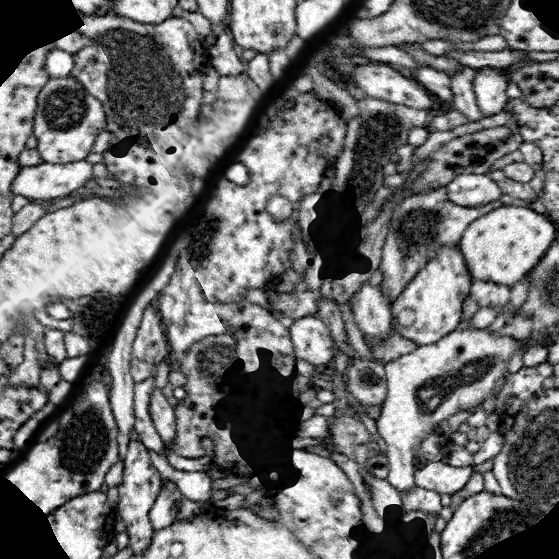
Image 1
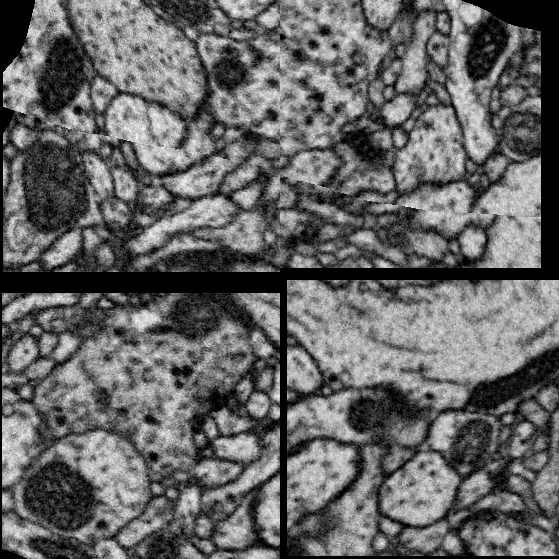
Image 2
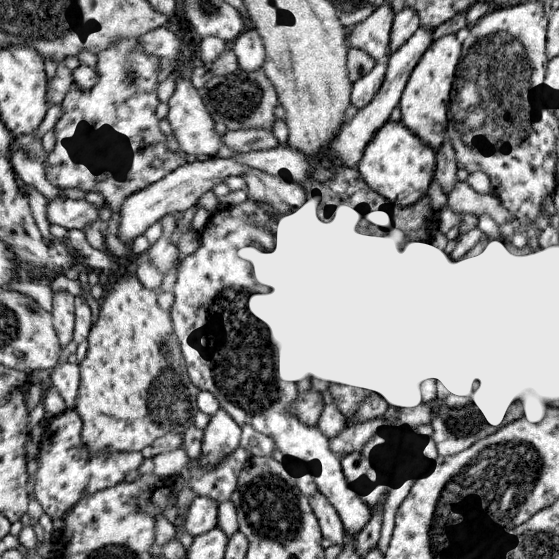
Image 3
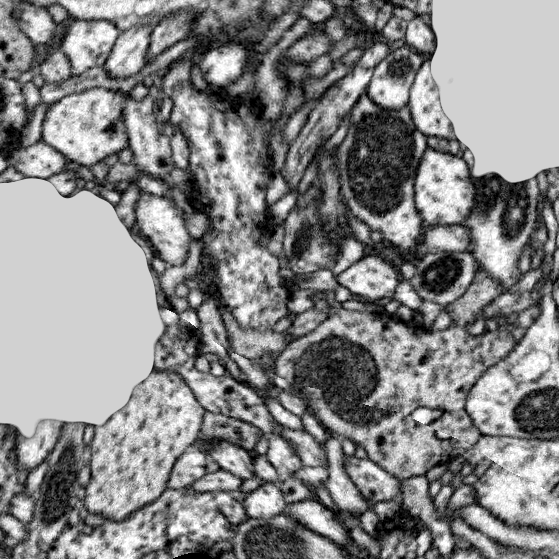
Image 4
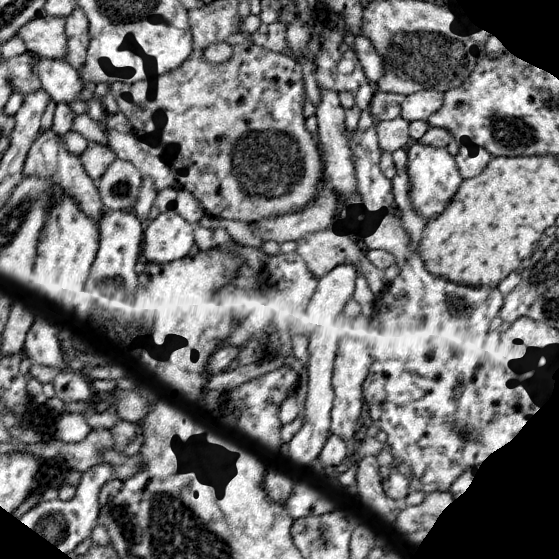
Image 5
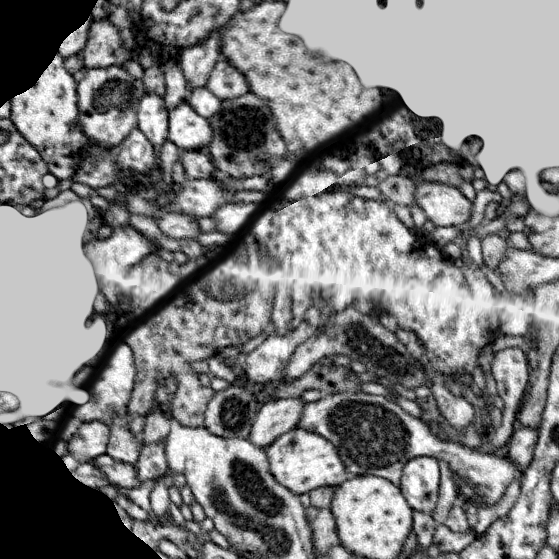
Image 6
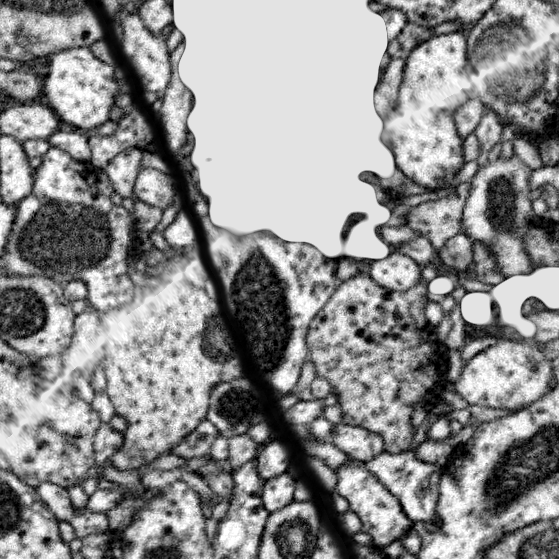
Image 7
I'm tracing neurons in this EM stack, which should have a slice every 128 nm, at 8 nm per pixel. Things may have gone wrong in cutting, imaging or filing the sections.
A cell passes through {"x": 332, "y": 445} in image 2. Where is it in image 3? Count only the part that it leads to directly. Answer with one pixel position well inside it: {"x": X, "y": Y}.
{"x": 395, "y": 164}

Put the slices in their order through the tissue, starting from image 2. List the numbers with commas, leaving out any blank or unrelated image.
2, 5, 4, 6, 1, 7, 3

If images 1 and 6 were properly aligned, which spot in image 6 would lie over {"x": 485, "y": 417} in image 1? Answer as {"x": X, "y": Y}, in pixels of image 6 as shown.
{"x": 207, "y": 538}

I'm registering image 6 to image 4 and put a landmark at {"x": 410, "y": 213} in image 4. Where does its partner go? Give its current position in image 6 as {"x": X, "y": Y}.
{"x": 301, "y": 428}

